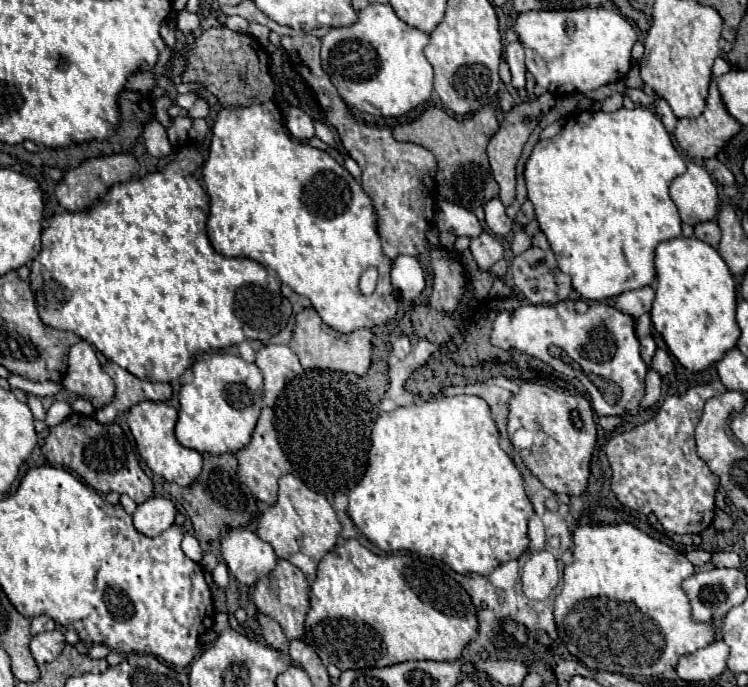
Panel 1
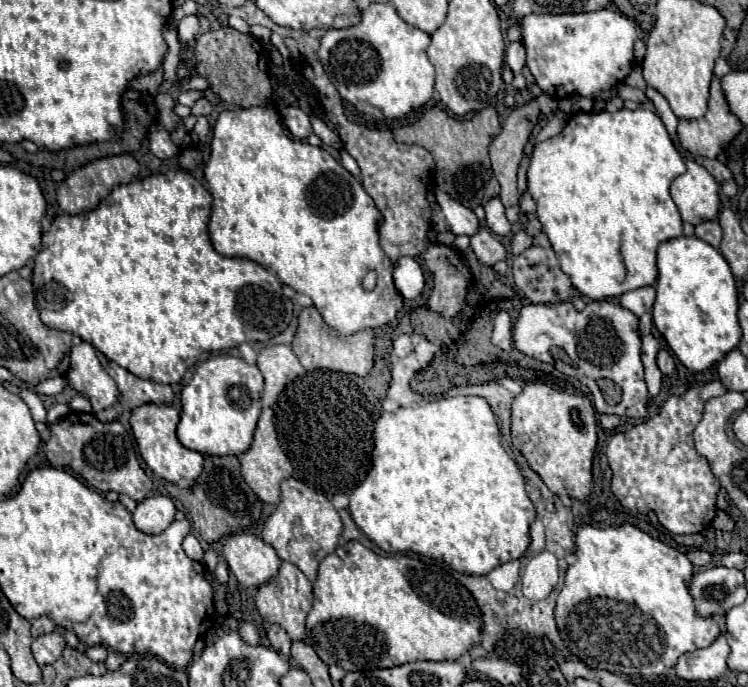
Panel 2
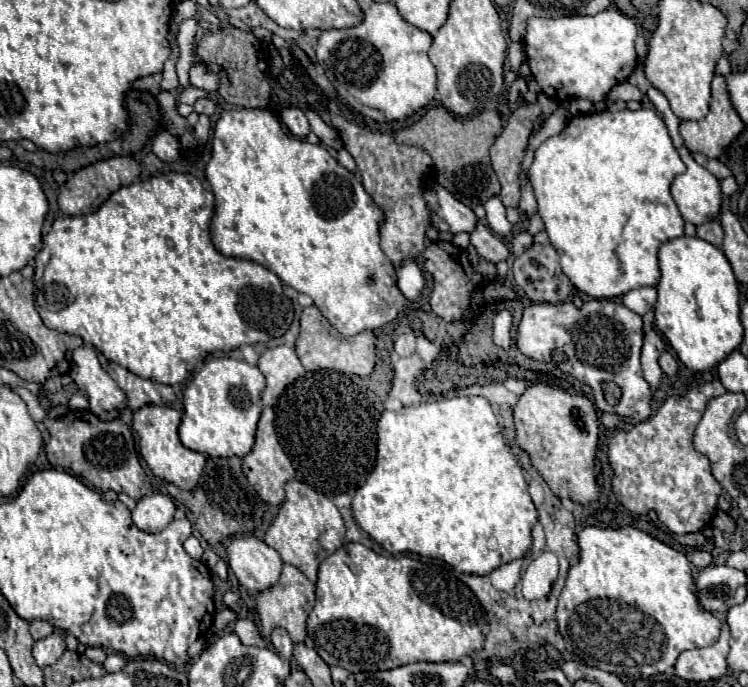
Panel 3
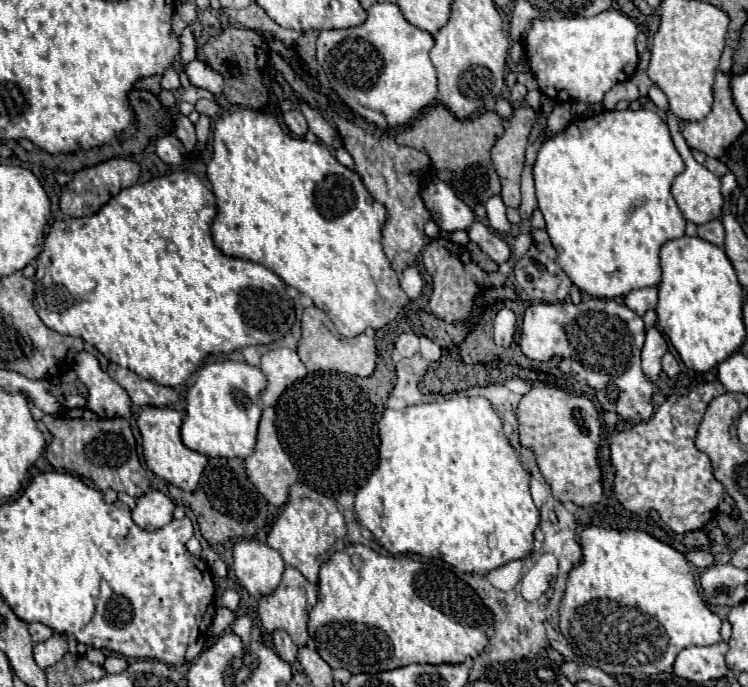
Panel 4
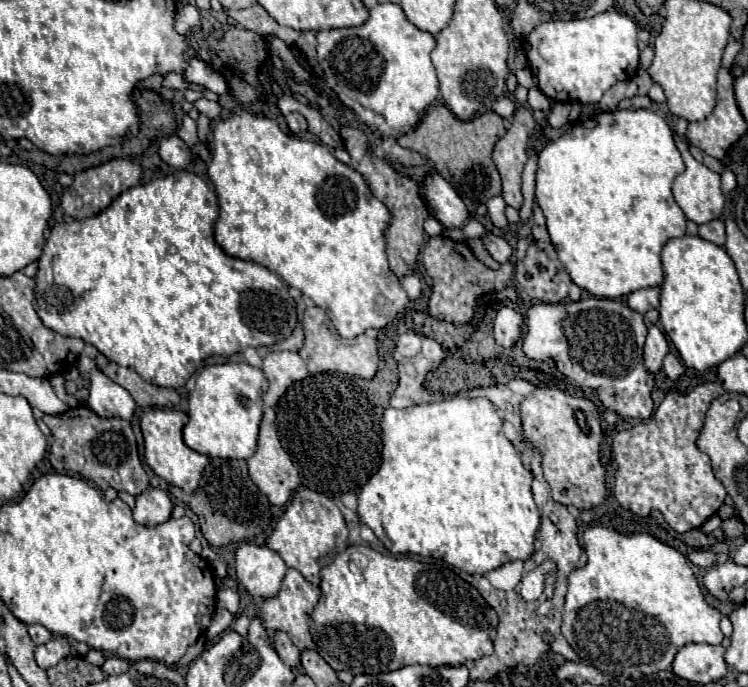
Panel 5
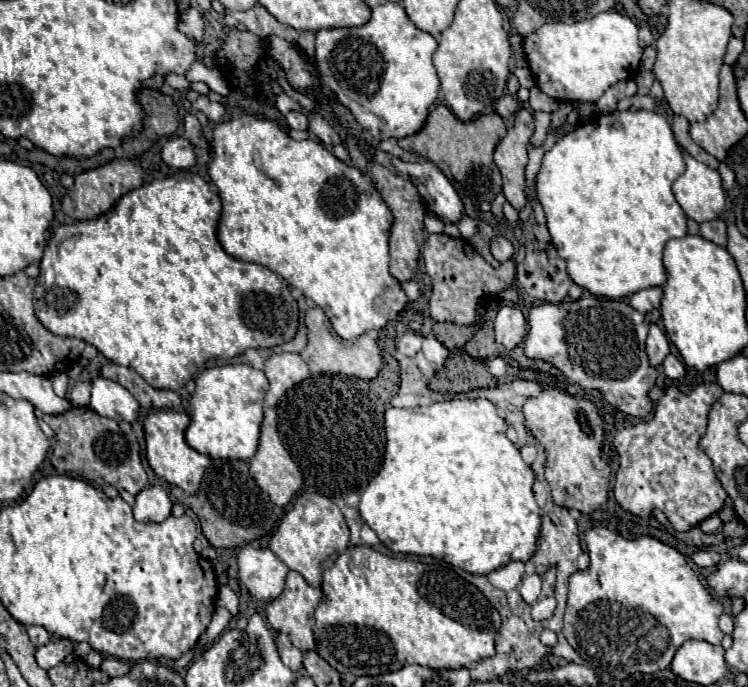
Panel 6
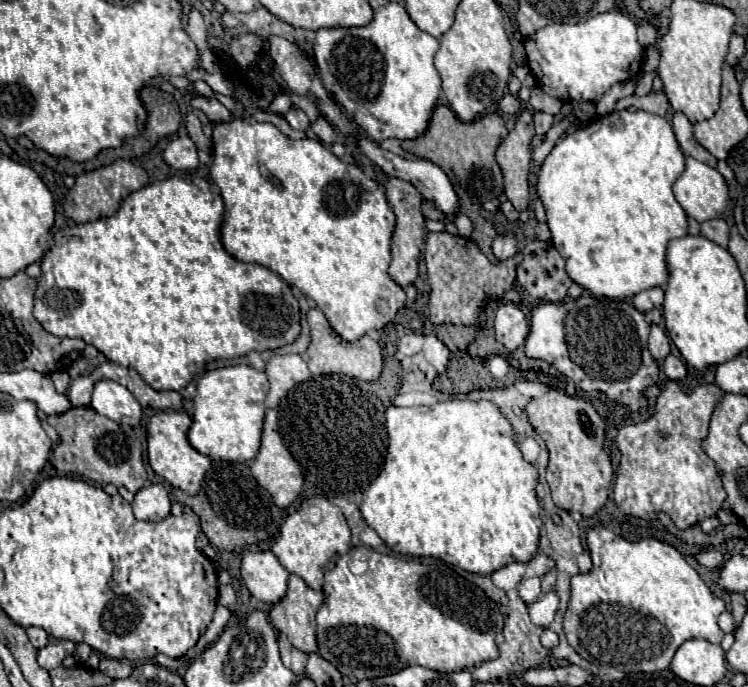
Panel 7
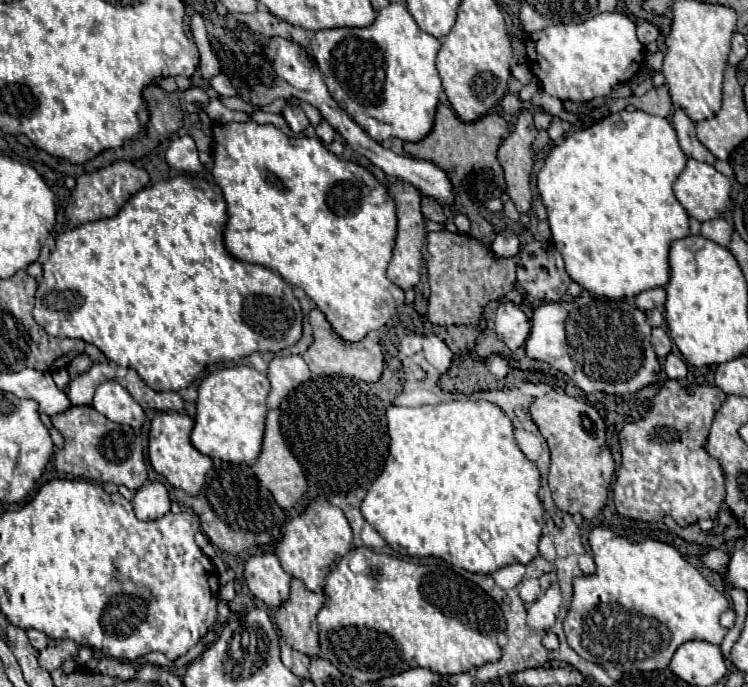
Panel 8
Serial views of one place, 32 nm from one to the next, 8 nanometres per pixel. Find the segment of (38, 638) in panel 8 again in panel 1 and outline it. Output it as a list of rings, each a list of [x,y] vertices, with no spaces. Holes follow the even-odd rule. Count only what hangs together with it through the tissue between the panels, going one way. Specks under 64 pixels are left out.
[[[36,616],[30,622],[32,622],[32,634],[46,632],[46,630],[54,630],[56,628],[56,622],[52,618],[48,618],[48,616]]]

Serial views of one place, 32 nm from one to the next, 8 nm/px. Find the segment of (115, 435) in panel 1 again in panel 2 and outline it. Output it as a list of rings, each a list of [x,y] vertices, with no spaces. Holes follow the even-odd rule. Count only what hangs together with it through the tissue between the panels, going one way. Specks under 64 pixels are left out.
[[[70,412],[66,418],[50,426],[50,438],[44,444],[44,454],[54,468],[70,468],[98,492],[106,494],[114,490],[118,494],[128,494],[136,502],[142,502],[152,490],[152,480],[140,468],[136,458],[134,438],[118,420],[104,424],[98,422],[94,414]]]

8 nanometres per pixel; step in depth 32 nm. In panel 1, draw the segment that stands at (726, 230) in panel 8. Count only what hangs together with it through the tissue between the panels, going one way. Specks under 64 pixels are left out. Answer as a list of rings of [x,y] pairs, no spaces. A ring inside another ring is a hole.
[[[716,220],[710,222],[700,222],[694,226],[694,236],[706,244],[710,244],[712,248],[718,248],[720,242],[720,226],[716,224]]]

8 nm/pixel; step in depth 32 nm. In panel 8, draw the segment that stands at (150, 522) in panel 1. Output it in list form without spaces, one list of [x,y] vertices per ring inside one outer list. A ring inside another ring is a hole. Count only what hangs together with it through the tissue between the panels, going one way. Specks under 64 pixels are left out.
[[[148,482],[140,490],[136,490],[132,500],[134,512],[138,520],[160,520],[170,512],[168,490],[162,482]]]

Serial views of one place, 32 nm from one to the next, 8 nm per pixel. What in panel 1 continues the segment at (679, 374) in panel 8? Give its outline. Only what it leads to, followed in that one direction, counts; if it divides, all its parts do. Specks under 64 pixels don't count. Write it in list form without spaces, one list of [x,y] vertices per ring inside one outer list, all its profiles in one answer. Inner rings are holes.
[[[656,350],[654,356],[652,356],[652,364],[650,364],[650,368],[656,370],[658,374],[662,374],[662,376],[668,374],[668,372],[672,370],[672,360],[670,360],[668,352],[666,352],[666,350]]]

